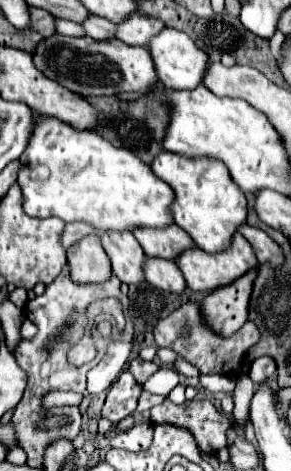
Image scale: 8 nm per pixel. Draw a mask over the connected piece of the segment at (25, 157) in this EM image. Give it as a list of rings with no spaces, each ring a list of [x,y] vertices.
[[[35,114],[35,130],[27,150],[21,154],[21,170],[17,182],[25,196],[23,208],[33,218],[57,216],[63,222],[91,224],[93,228],[99,228],[99,232],[125,232],[143,226],[161,228],[173,224],[173,188],[157,178],[149,164],[145,164],[127,148],[115,148],[97,132],[77,132],[69,124],[41,114]]]

